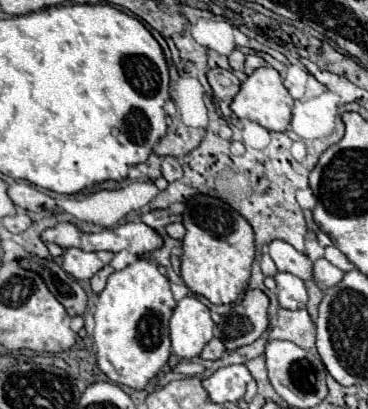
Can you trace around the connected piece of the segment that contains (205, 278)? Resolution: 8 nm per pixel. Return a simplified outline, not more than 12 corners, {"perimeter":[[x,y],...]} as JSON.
{"perimeter":[[186,202],[184,284],[212,304],[246,290],[252,226],[228,202]]}

